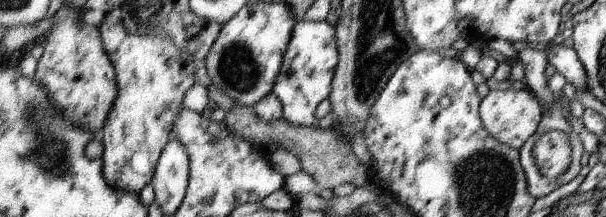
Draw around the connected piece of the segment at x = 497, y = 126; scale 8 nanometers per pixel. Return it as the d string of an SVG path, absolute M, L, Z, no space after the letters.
M527 87L521 90L512 88L502 91L492 90L482 100L482 123L491 135L502 141L503 144L511 145L516 149L525 146L527 139L530 139L538 130L542 114L540 102L537 102L536 96L533 96Z

